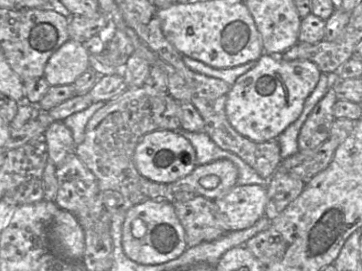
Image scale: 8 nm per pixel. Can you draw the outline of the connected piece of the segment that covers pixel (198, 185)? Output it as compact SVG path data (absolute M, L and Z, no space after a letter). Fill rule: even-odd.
M227 159L197 165L187 176L174 183L166 184L166 200L172 203L174 193L189 191L215 201L226 195L237 185L238 169Z

